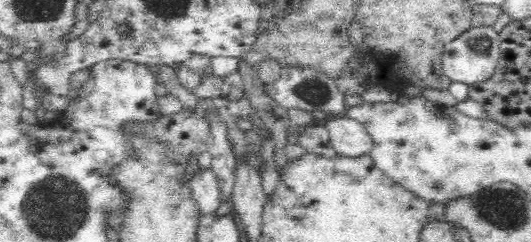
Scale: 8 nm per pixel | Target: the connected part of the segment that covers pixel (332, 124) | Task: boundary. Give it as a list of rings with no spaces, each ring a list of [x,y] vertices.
[[[329,117],[324,124],[328,128],[332,147],[340,155],[359,156],[368,154],[373,148],[374,142],[371,136],[355,119]]]

